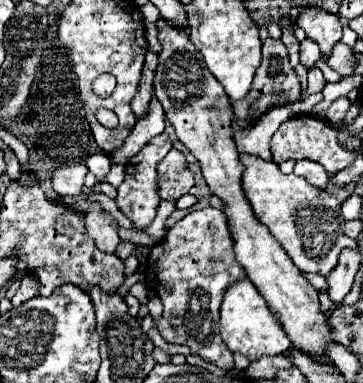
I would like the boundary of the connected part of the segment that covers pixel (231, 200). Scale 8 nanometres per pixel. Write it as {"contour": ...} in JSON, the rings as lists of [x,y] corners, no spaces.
{"contour":[[[158,19],[158,39],[162,43],[160,65],[154,77],[156,97],[162,103],[168,121],[174,125],[178,139],[190,149],[190,153],[200,161],[202,175],[208,183],[212,195],[222,199],[224,215],[230,223],[230,235],[234,241],[234,255],[236,261],[246,269],[248,279],[256,285],[262,297],[268,301],[270,309],[276,313],[278,321],[282,323],[284,331],[288,333],[290,341],[304,353],[312,357],[326,359],[326,341],[330,339],[330,325],[326,323],[326,315],[320,309],[318,293],[312,285],[304,279],[298,271],[294,261],[284,253],[282,245],[270,235],[268,227],[262,225],[250,203],[242,191],[242,173],[244,165],[238,159],[238,151],[232,141],[232,105],[216,81],[216,77],[206,69],[202,55],[190,43],[188,33],[184,29],[172,27],[166,21]]]}

